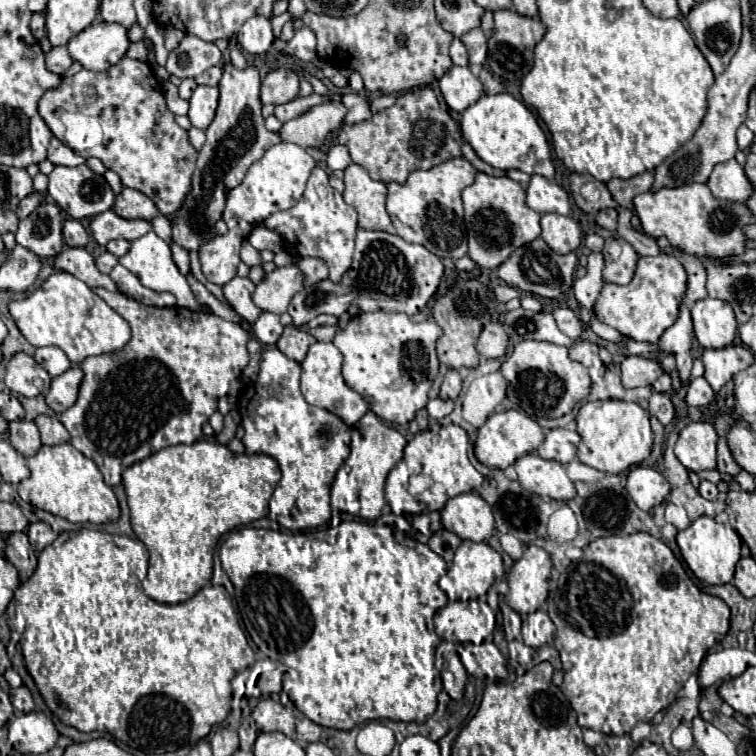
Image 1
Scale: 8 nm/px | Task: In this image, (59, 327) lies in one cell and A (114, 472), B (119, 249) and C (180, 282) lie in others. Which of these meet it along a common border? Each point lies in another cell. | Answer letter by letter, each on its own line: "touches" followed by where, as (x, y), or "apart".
A: touches (117, 314)
B: apart
C: apart

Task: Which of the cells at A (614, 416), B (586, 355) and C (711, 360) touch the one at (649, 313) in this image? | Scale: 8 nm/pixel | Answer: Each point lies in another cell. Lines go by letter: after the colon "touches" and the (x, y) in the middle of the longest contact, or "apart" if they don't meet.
A: apart
B: apart
C: apart

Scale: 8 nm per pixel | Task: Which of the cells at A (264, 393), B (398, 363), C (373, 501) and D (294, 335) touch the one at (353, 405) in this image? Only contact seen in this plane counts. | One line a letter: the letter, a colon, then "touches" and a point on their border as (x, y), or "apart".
A: touches (318, 406)
B: touches (345, 380)
C: touches (360, 418)
D: touches (307, 351)

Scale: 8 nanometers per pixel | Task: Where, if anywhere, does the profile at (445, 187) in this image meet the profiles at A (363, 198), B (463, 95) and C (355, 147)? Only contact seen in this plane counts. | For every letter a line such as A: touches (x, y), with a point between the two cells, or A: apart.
A: touches (387, 211)
B: apart
C: touches (422, 169)

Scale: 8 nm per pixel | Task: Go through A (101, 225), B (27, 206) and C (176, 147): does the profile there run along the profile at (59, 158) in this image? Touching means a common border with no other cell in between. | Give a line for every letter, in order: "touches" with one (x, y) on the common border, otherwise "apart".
A: apart
B: apart
C: touches (69, 146)

